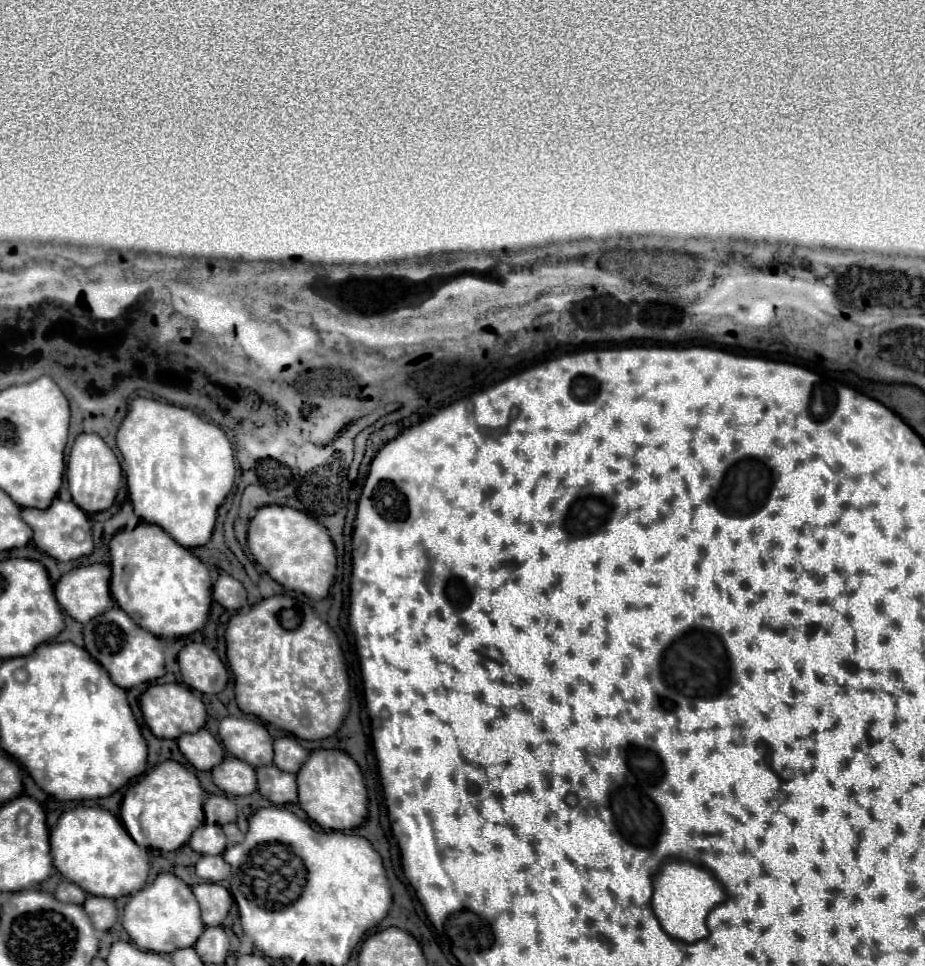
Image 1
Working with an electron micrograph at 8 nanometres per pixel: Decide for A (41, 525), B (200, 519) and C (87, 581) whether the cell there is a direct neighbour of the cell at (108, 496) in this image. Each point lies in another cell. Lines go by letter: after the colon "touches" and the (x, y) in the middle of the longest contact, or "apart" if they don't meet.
A: touches (80, 508)
B: touches (122, 473)
C: apart

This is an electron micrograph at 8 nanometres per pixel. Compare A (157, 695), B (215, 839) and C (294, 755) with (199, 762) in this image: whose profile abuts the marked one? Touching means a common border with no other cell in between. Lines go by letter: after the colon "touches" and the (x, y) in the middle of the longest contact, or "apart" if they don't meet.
A: touches (190, 732)
B: apart
C: apart

